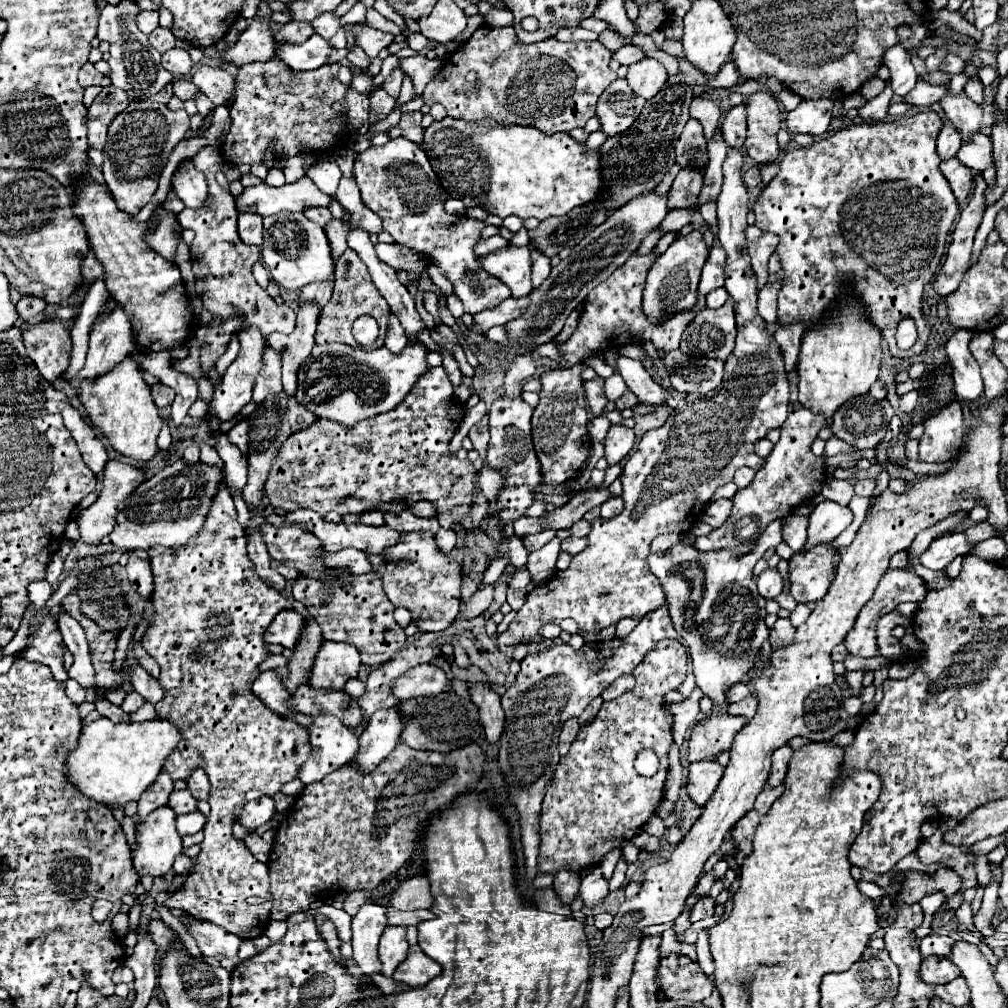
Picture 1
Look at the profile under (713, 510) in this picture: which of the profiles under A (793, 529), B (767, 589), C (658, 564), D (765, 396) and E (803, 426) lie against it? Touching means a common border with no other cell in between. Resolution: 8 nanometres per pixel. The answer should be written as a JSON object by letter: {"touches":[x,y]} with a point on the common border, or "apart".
{"A":"apart","B":"apart","C":"apart","D":{"touches":[702,509]},"E":{"touches":[728,517]}}

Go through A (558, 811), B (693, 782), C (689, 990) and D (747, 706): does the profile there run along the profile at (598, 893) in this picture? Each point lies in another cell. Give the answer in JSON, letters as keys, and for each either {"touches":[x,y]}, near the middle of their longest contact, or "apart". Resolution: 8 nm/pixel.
{"A":{"touches":[588,867]},"B":"apart","C":"apart","D":"apart"}

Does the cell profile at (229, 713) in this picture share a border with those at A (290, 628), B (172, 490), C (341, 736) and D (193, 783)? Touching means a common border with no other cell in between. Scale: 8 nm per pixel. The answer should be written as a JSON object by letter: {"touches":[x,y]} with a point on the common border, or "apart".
{"A":{"touches":[269,624]},"B":{"touches":[197,532]},"C":{"touches":[309,754]},"D":{"touches":[205,775]}}

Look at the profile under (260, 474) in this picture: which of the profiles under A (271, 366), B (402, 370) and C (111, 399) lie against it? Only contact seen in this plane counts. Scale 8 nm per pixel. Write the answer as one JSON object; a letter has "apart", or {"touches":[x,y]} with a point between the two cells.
{"A":{"touches":[270,395]},"B":{"touches":[304,406]},"C":"apart"}

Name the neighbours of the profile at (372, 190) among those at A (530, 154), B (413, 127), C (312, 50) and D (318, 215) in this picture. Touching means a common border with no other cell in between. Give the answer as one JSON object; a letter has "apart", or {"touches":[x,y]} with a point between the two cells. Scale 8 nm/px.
{"A":{"touches":[434,171]},"B":{"touches":[407,139]},"C":"apart","D":"apart"}

